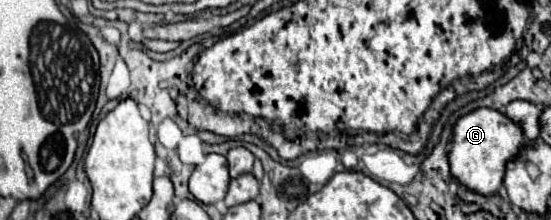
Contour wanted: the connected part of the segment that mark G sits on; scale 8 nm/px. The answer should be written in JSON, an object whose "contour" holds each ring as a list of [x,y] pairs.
{"contour":[[[476,108],[454,124],[454,138],[452,138],[452,148],[448,152],[448,162],[450,162],[450,172],[460,184],[466,188],[478,192],[478,194],[496,194],[498,188],[502,186],[506,162],[518,154],[518,150],[526,144],[526,138],[522,130],[502,112],[492,110],[492,108]]]}

